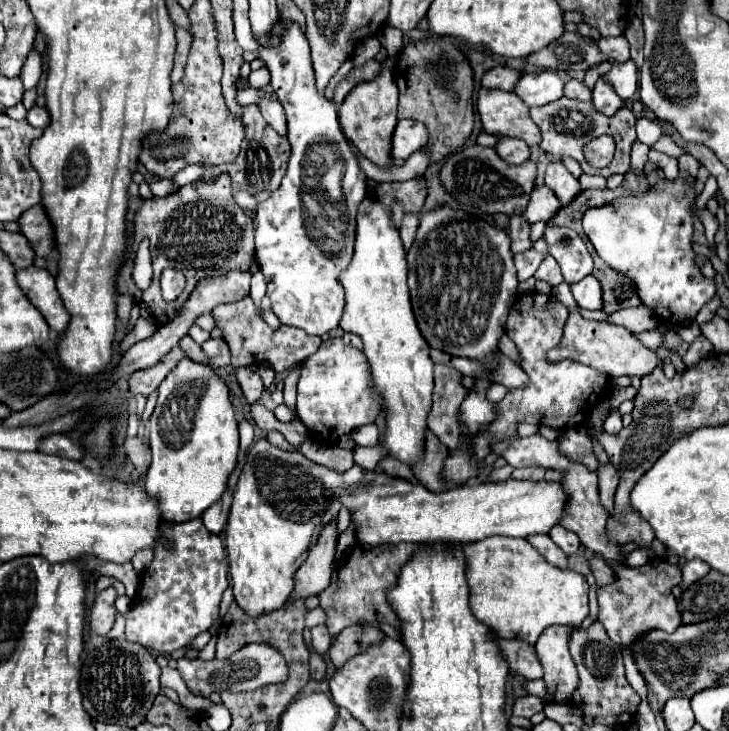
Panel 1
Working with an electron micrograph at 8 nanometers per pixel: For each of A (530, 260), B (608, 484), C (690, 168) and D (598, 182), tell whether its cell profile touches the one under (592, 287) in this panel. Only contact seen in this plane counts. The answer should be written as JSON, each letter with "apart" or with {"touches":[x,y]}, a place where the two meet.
{"A":"apart","B":"apart","C":"apart","D":"apart"}

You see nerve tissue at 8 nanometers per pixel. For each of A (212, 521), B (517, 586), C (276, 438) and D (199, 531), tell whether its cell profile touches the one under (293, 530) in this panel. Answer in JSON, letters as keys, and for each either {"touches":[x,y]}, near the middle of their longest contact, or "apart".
{"A":{"touches":[229,511]},"B":{"touches":[495,535]},"C":{"touches":[279,447]},"D":{"touches":[227,560]}}

